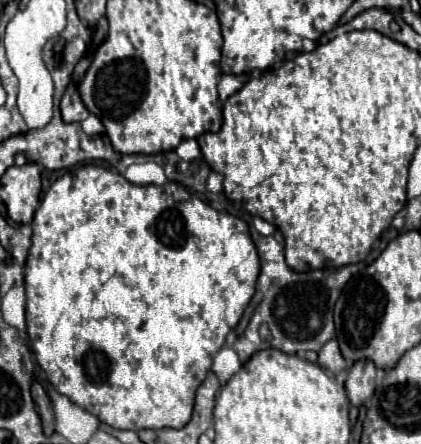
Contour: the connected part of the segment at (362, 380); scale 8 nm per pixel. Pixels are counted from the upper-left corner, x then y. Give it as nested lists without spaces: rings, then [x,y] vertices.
[[[359,361],[347,371],[345,389],[353,405],[363,405],[375,391],[375,365],[371,361]]]

